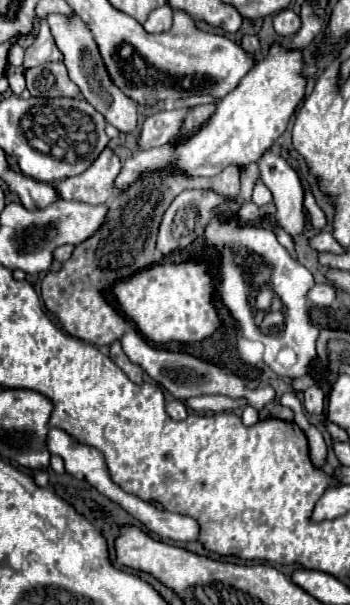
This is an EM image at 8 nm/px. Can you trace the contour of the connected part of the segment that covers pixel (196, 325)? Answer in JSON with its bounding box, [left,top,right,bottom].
[111,263,219,343]

